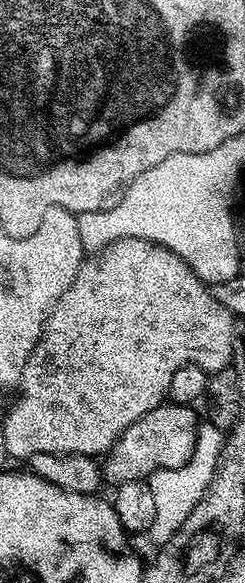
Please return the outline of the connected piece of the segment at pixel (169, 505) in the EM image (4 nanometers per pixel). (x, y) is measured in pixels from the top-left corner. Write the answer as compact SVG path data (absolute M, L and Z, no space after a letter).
M208 423L198 424L197 446L191 459L187 459L187 463L183 463L183 467L160 469L147 479L151 496L155 499L155 523L148 532L148 536L153 537L154 546L160 547L166 541L171 540L175 531L179 531L179 527L183 527L187 515L191 515L195 503L199 503L199 499L203 499L203 491L207 491L207 487L211 483L211 475L215 475L215 467L219 463L219 455L225 439L226 434L219 427Z

